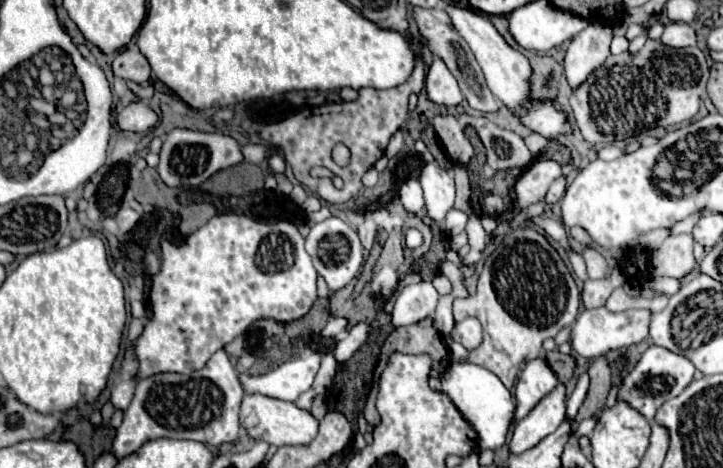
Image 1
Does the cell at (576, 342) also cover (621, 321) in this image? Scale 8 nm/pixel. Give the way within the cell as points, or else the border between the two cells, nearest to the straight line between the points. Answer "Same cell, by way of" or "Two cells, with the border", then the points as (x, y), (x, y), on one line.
Same cell, by way of (600, 334)

